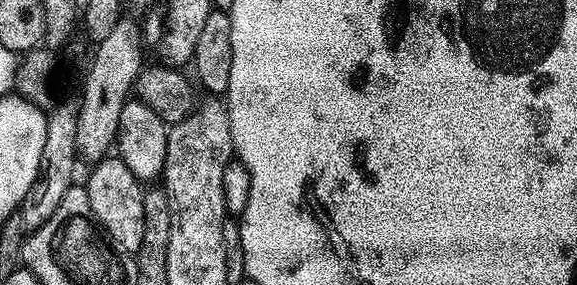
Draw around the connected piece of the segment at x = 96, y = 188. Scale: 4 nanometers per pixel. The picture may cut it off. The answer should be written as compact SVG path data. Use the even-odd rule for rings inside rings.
M117 155L105 157L90 169L93 170L90 171L89 178L83 181L83 187L91 203L94 222L122 254L135 255L140 249L144 231L143 182L135 175L131 175L131 167L127 167L127 163L123 163Z

